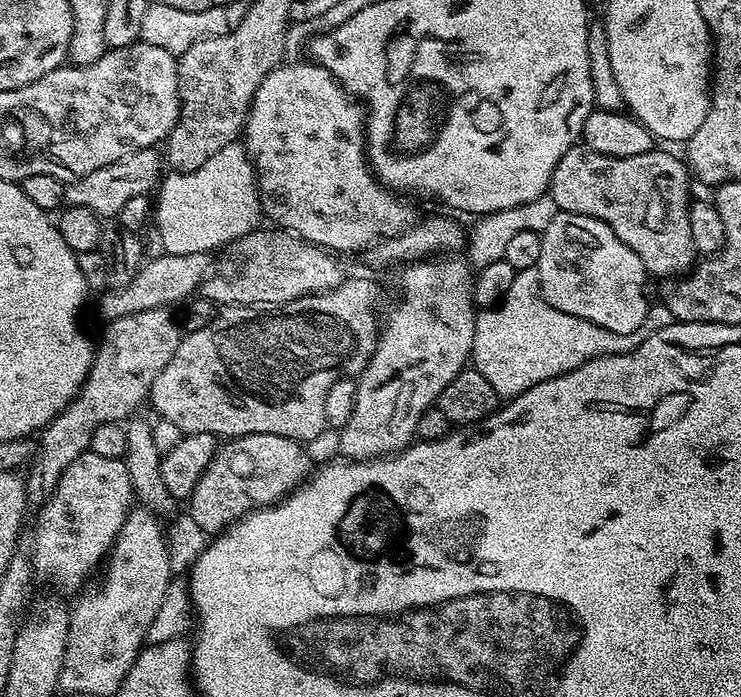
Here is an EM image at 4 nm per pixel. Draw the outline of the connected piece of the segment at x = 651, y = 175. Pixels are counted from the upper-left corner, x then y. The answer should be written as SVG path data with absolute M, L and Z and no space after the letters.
M573 146L570 150L566 150L566 154L562 154L562 158L558 158L558 166L554 166L554 174L550 178L550 186L547 195L554 198L557 209L570 214L582 214L590 218L598 218L602 222L606 222L606 226L610 226L610 230L614 230L614 234L618 234L618 238L622 242L626 242L626 246L630 246L630 250L634 250L634 254L638 254L638 258L642 260L642 266L648 272L649 277L656 276L672 276L668 278L679 278L689 271L697 263L698 254L694 250L694 241L690 238L690 214L688 206L690 203L690 172L686 167L685 161L680 160L672 152L659 152L653 150L646 154L634 154L634 158L610 158L606 154L598 154L594 150L583 146Z

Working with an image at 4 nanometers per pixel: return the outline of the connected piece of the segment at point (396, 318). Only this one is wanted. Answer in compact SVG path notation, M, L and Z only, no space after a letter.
M441 254L423 263L401 267L399 272L400 301L393 306L388 321L385 324L383 321L374 354L356 380L354 414L350 414L350 422L339 429L339 455L349 460L379 460L381 456L404 451L417 439L418 418L439 401L442 390L446 390L456 375L464 371L472 354L478 308L472 298L474 269L467 259L460 254Z

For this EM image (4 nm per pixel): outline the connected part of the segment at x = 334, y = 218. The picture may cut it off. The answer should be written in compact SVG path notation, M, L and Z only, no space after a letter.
M281 63L262 78L242 133L244 151L256 172L256 190L260 193L263 215L267 219L269 216L277 229L291 232L334 254L363 253L373 244L411 228L418 219L413 201L381 186L370 171L366 159L366 112L360 101L349 96L319 63L288 63Z

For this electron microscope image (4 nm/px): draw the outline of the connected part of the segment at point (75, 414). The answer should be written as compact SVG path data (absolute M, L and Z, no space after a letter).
M155 308L118 318L105 327L108 329L95 345L92 365L79 394L39 433L36 456L24 480L26 500L33 509L39 510L52 497L66 466L89 451L90 438L98 426L127 421L135 413L132 411L151 397L154 378L174 358L182 339L177 317L175 320L172 314L172 308Z

